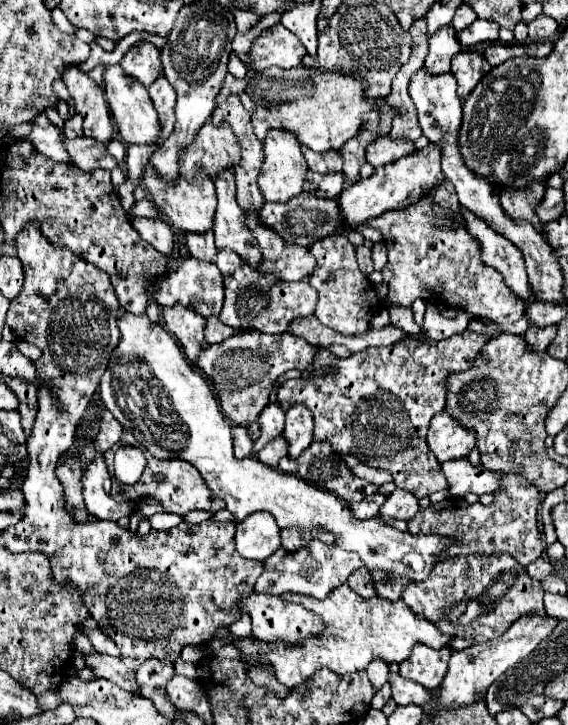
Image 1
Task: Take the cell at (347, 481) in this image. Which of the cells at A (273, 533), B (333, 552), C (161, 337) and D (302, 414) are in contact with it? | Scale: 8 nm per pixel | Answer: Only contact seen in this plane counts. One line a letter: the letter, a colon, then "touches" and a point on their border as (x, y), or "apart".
A: apart
B: apart
C: touches (314, 485)
D: touches (300, 453)

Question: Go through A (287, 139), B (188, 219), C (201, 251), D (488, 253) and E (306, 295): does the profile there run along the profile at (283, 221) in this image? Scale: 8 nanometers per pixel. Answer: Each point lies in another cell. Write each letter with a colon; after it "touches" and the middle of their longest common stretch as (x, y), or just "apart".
A: touches (285, 201)
B: apart
C: apart
D: apart
E: apart

